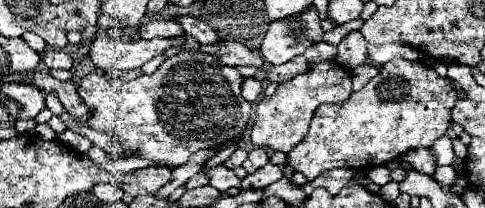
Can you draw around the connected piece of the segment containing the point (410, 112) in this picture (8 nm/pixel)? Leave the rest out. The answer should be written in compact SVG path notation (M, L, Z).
M395 57L379 69L379 75L375 75L363 89L355 91L347 101L337 105L319 105L307 135L291 153L287 153L287 165L303 173L307 181L313 181L321 173L327 173L335 167L367 171L385 165L403 157L411 149L429 147L435 139L445 135L451 121L451 107L455 107L455 103L457 91L447 83L447 79L441 79L433 69L427 69L421 63Z

